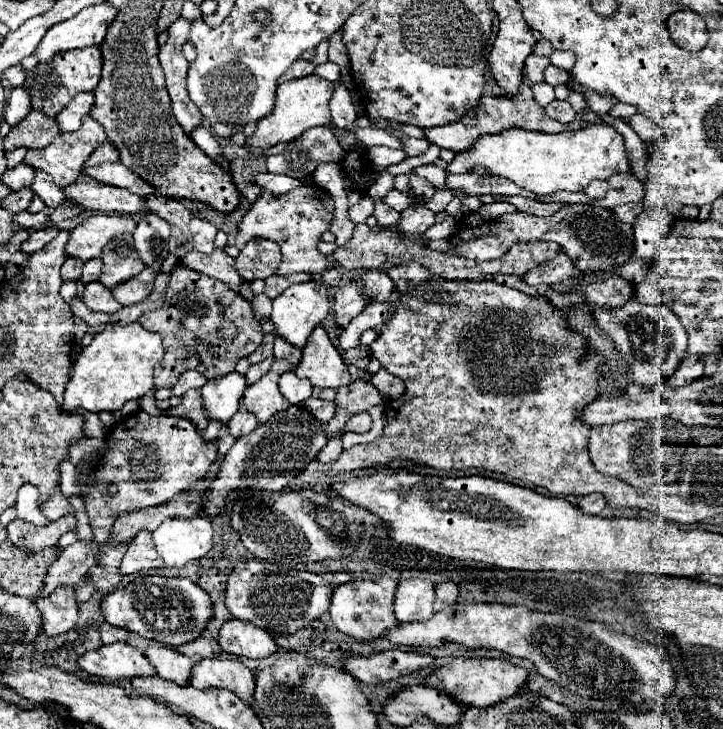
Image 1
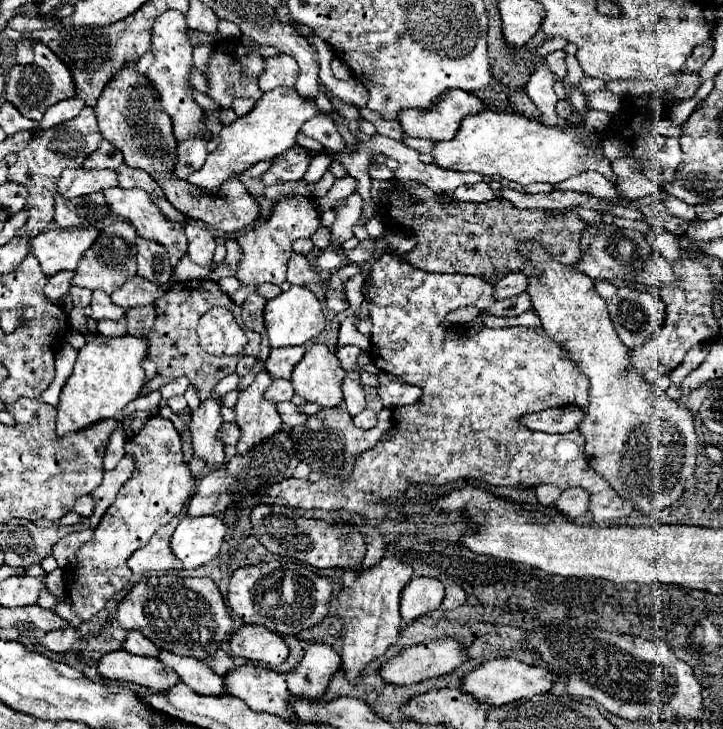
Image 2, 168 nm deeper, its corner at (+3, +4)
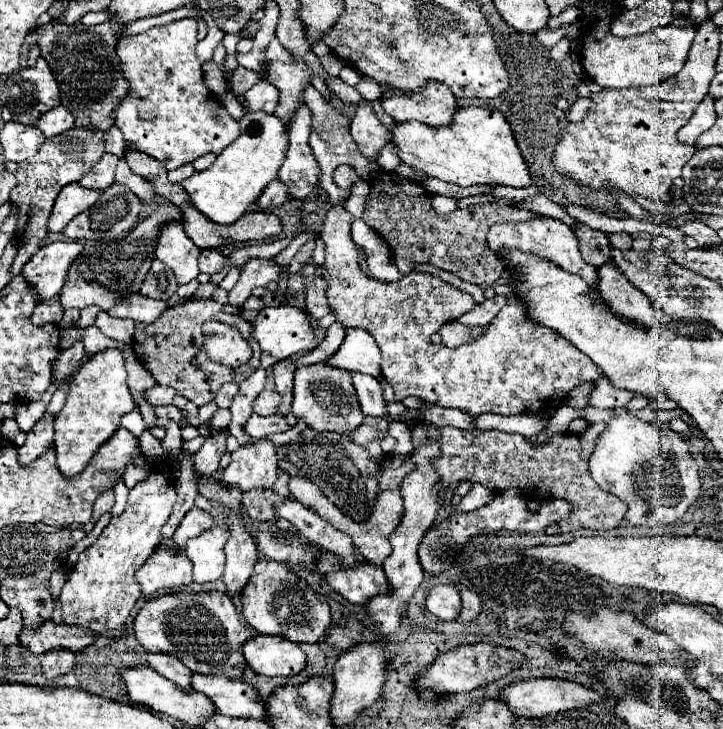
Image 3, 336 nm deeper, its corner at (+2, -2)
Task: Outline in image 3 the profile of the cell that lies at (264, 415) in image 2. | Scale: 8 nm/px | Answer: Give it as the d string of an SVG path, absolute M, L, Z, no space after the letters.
M261 439L261 441L253 441L253 445L241 447L239 451L231 453L231 465L227 469L223 469L221 473L221 485L235 485L241 491L251 491L257 487L273 487L273 483L277 481L277 455L275 455L275 447L269 443L269 439Z

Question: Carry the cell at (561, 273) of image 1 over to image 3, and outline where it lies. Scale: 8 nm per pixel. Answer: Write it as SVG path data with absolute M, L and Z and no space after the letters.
M495 295L493 299L485 299L483 303L475 305L469 313L461 315L457 321L467 327L485 327L491 323L491 319L501 311L501 307L507 303L503 295Z

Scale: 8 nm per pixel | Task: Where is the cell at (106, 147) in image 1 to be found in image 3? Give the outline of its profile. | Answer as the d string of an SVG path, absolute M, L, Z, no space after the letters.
M105 153L101 157L101 161L79 181L81 187L87 187L87 189L107 189L115 179L115 167L117 167L117 161L119 157L117 155L111 155L111 153Z

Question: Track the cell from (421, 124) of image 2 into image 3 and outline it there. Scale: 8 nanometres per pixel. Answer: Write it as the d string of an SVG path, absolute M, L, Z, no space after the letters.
M429 81L421 93L385 89L381 107L399 123L415 119L425 125L449 125L457 111L457 101L449 87L439 81Z

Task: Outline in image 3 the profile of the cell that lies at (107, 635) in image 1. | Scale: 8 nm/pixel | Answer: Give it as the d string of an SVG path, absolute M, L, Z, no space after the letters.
M147 653L147 657L149 657L149 667L155 669L159 675L167 677L169 681L177 683L183 689L191 689L193 671L189 671L177 657L163 653Z

